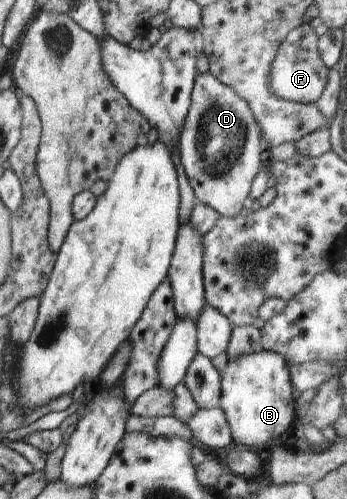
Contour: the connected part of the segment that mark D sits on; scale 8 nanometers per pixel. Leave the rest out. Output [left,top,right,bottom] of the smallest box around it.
[178,72,267,218]

